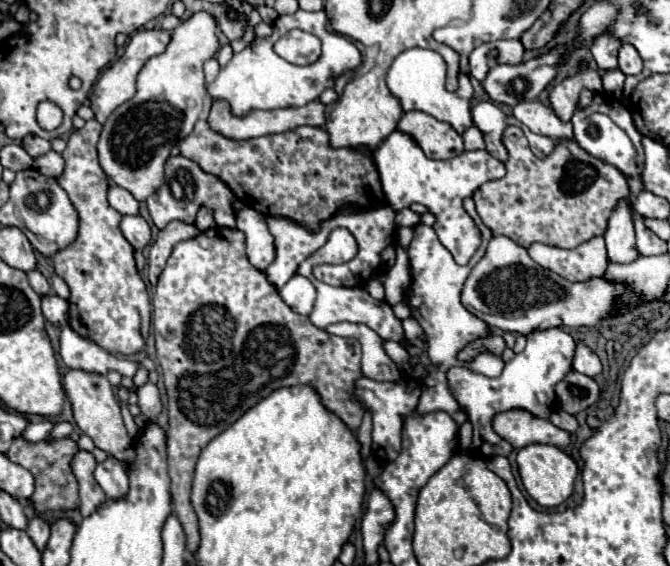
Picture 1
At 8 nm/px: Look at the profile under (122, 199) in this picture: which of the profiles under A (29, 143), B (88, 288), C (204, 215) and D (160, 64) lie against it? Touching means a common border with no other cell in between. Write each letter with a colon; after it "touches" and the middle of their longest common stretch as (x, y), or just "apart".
A: apart
B: touches (111, 205)
C: apart
D: touches (127, 191)

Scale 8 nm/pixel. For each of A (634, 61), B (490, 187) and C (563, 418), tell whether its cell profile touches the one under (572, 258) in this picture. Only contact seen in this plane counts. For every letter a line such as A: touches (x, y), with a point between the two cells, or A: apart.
A: apart
B: touches (562, 247)
C: apart

